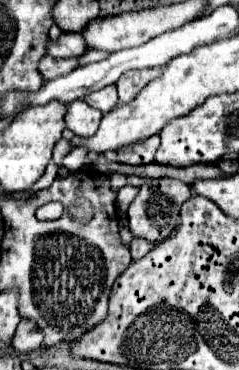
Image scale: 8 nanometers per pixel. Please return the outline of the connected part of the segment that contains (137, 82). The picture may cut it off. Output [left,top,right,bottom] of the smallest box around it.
[118,68,160,102]

